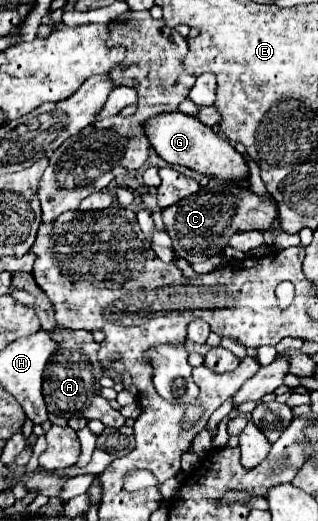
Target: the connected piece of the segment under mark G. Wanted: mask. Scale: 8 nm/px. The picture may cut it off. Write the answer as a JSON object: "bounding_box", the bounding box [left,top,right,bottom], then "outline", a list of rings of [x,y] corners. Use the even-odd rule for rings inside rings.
{"bounding_box":[145,112,249,188],"outline":[[[181,112],[161,114],[157,118],[151,118],[145,124],[145,130],[149,134],[151,146],[155,152],[169,164],[181,164],[195,172],[201,172],[203,176],[217,178],[217,180],[231,180],[239,186],[249,188],[249,166],[245,156],[241,156],[225,138],[215,134],[209,126],[201,124],[193,116],[185,116]]]}

